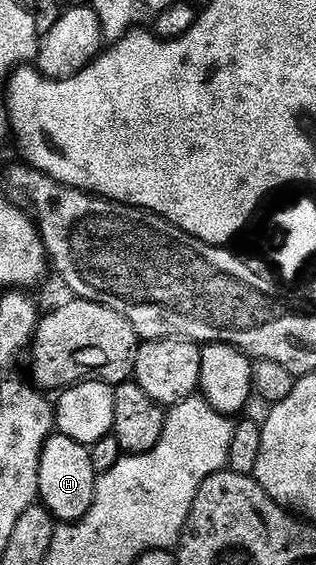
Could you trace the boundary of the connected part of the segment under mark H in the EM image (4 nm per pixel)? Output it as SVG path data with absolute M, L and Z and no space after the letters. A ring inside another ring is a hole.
M57 433L50 436L41 453L38 494L43 506L59 522L78 522L87 515L95 497L98 473L92 467L89 448Z

